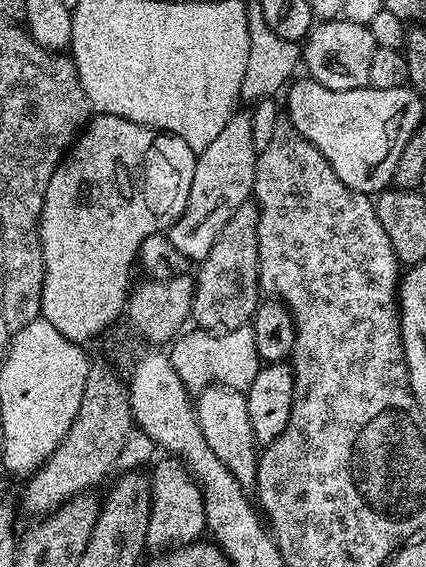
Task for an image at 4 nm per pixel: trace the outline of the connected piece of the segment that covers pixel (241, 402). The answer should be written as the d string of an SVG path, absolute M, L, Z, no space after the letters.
M211 384L198 393L194 405L201 434L205 434L205 442L209 442L213 454L221 458L225 470L233 474L233 478L243 489L254 489L261 452L255 442L253 426L249 426L249 406L246 395L240 389L231 388L228 384Z

